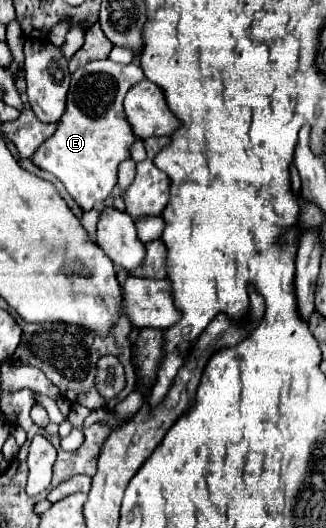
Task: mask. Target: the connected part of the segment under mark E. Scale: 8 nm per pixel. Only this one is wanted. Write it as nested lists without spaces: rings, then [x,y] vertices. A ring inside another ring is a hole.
[[[105,59],[91,61],[77,69],[71,77],[67,113],[61,117],[55,133],[35,151],[35,157],[31,157],[39,169],[61,179],[73,201],[83,211],[93,209],[111,195],[117,183],[117,167],[121,161],[129,159],[129,147],[137,141],[123,113],[123,97],[127,89],[141,79],[145,77],[137,63],[119,65]]]

